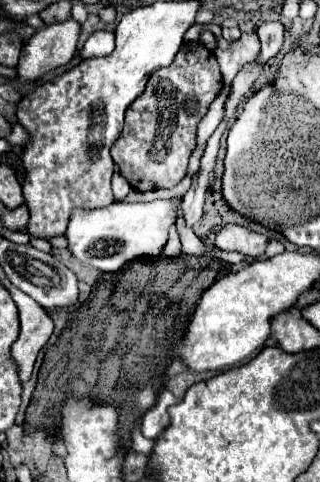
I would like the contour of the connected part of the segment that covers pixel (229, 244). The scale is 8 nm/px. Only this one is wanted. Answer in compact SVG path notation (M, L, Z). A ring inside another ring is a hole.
M227 224L225 228L217 232L215 248L225 250L225 252L241 252L245 256L259 258L265 254L267 242L269 240L263 234L245 230L243 226L237 226L237 224Z

